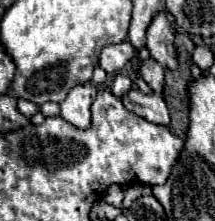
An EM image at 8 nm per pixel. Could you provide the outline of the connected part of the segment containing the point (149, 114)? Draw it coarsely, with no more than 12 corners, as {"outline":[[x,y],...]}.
{"outline":[[126,92],[122,102],[130,112],[168,126],[162,94]]}

